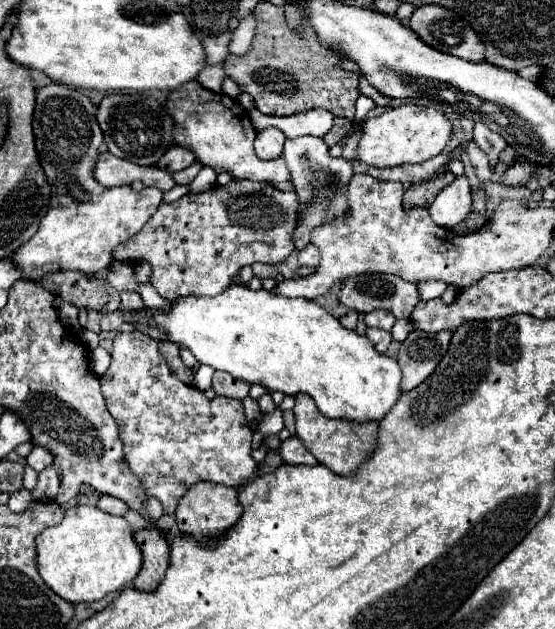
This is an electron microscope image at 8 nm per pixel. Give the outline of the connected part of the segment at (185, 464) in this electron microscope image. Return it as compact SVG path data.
M130 330L130 332L118 332L116 338L114 338L114 350L112 350L112 362L110 362L110 368L106 370L106 374L100 378L102 382L102 394L104 394L104 400L106 400L106 408L108 412L112 414L112 418L116 420L118 428L120 428L120 438L124 442L124 456L126 456L126 462L130 466L132 472L138 474L140 482L144 484L144 490L146 490L146 496L156 496L164 510L166 512L174 512L176 510L176 504L178 500L184 496L184 492L194 486L196 482L216 482L216 484L224 484L224 486L240 486L246 478L250 478L256 470L256 462L250 458L250 452L252 452L252 430L248 428L246 424L246 418L244 418L244 408L242 408L242 402L240 400L234 400L234 398L222 398L222 396L216 396L214 400L208 400L204 396L204 392L200 392L198 388L190 386L190 384L184 384L180 382L172 370L168 368L164 356L160 354L158 350L158 342L146 334L142 334L140 330Z

